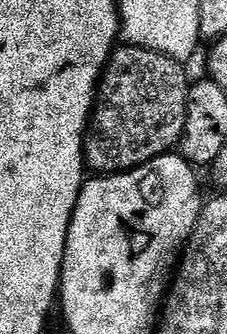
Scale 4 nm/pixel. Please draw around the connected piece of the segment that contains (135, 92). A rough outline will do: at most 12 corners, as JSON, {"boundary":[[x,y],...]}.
{"boundary":[[113,49],[84,139],[100,176],[179,147],[176,59]]}

